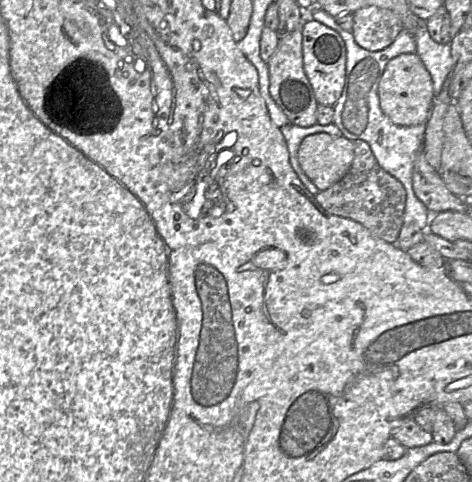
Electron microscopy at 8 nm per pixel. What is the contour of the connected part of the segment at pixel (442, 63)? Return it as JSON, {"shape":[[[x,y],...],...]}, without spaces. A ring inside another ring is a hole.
{"shape":[[[418,20],[414,37],[416,54],[430,73],[436,97],[453,69],[453,59],[450,44],[440,44],[434,41],[428,33],[426,21]]]}

